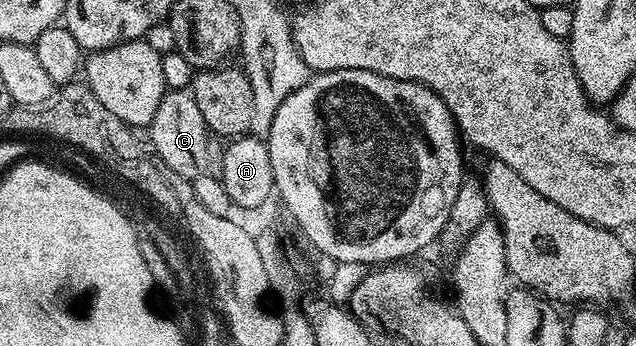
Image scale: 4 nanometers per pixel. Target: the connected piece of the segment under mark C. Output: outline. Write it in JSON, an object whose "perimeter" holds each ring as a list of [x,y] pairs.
{"perimeter":[[[169,90],[155,110],[155,118],[147,126],[149,140],[157,151],[157,156],[170,168],[173,176],[192,178],[200,176],[209,167],[207,162],[207,142],[211,133],[199,114],[197,99],[189,90]]]}

